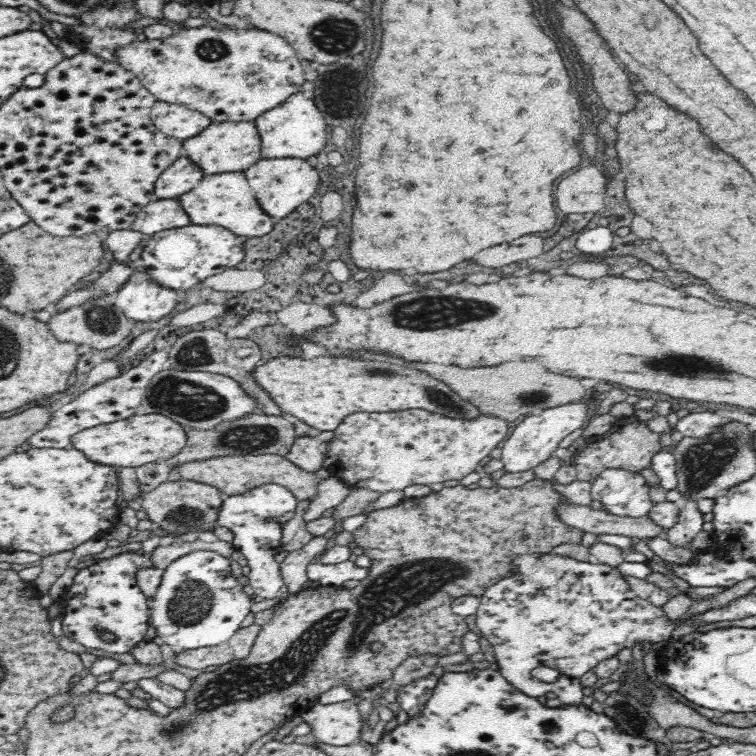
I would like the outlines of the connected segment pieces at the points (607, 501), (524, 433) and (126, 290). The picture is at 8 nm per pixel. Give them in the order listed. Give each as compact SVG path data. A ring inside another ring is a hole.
M610 468L601 472L591 485L593 500L616 516L638 518L652 510L650 486L640 473Z
M570 403L564 406L556 406L556 408L548 408L540 415L531 415L520 422L516 428L509 433L506 443L502 447L501 461L505 472L528 472L534 470L536 466L546 462L555 454L558 444L575 430L584 426L585 420L588 418L588 404Z
M152 281L134 284L129 282L116 294L115 306L127 318L136 322L168 321L178 305L174 290L160 288Z

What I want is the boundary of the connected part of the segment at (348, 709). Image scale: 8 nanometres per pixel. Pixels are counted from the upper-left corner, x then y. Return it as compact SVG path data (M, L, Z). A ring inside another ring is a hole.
M354 700L334 704L313 703L302 716L313 724L313 734L328 744L348 746L360 739L366 719Z

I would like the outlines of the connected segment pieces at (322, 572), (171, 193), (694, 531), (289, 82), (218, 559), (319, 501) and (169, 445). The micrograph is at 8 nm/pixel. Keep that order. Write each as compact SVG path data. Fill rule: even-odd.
M348 560L339 564L310 564L306 573L310 580L318 581L324 586L341 585L346 580L364 580L368 568L356 568Z
M187 156L173 162L155 182L155 200L178 200L202 180L202 172Z
M691 500L682 510L678 522L669 528L663 536L668 544L676 548L690 549L694 538L702 530L702 513L696 508L696 501Z
M209 25L190 27L166 40L136 41L118 50L118 61L122 68L137 76L157 101L186 105L210 118L211 122L217 123L252 122L263 112L276 108L289 96L300 92L300 86L305 81L301 60L299 54L282 36L254 27L228 27L225 31L218 31Z
M196 549L185 556L180 556L168 567L164 568L160 584L150 597L150 624L154 626L156 636L162 642L169 644L175 653L192 649L215 647L231 639L240 628L240 623L248 614L252 606L251 596L244 593L244 587L240 585L238 578L232 573L231 560L214 551Z
M331 476L328 480L318 484L318 496L313 500L306 509L304 514L305 521L316 520L326 512L328 508L338 506L348 493L352 490L352 486L342 482L339 478Z
M146 414L145 416L130 416L125 420L118 420L111 424L100 424L93 428L86 428L73 434L71 446L79 450L94 464L122 468L136 468L145 464L164 461L176 456L186 444L187 431L175 420L160 414Z

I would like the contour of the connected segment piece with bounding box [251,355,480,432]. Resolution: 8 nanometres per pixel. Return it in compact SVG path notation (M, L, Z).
M284 356L268 360L251 368L253 381L278 405L284 415L303 421L318 431L334 431L338 424L356 412L388 412L402 408L426 408L445 416L472 420L480 411L469 402L460 402L446 384L432 376L374 358L347 358L346 356L318 356L306 360L303 356Z

